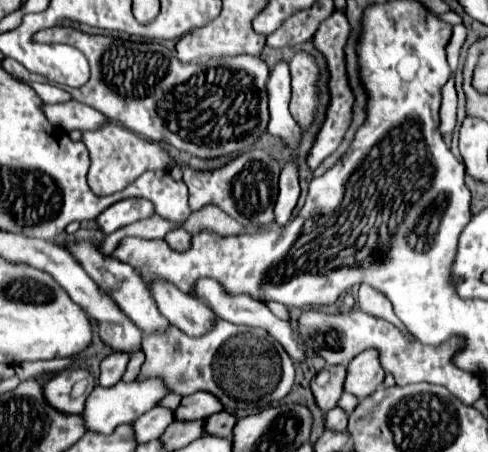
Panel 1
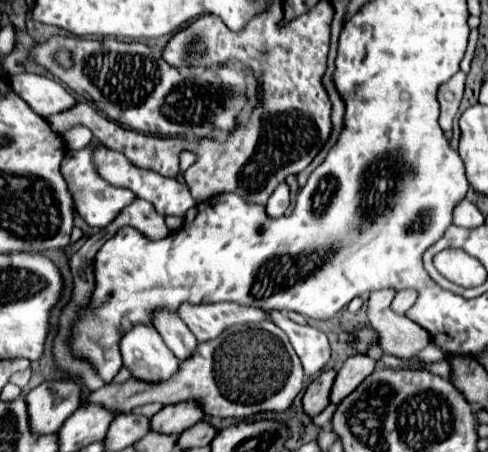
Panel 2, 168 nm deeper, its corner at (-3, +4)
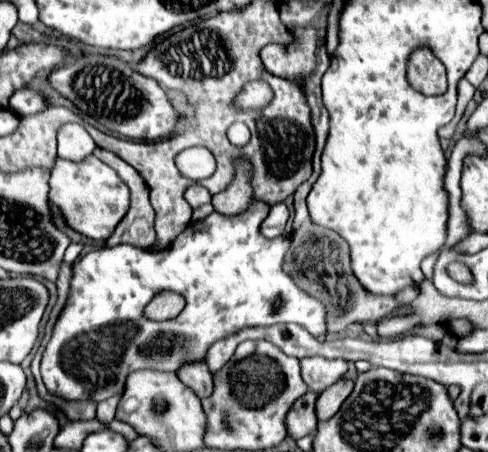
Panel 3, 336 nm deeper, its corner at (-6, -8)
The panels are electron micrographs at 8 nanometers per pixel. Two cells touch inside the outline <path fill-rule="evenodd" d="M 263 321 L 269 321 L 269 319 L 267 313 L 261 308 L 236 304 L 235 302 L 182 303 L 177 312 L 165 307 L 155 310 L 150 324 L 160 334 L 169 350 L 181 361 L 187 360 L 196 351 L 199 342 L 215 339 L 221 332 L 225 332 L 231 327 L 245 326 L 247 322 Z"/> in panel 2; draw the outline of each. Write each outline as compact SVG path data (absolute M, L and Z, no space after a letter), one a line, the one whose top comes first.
M235 302L182 303L176 313L196 336L198 343L215 339L221 332L239 325L245 326L247 322L269 321L267 313L261 308Z
M165 307L155 310L150 324L179 361L196 351L198 339L175 311Z

